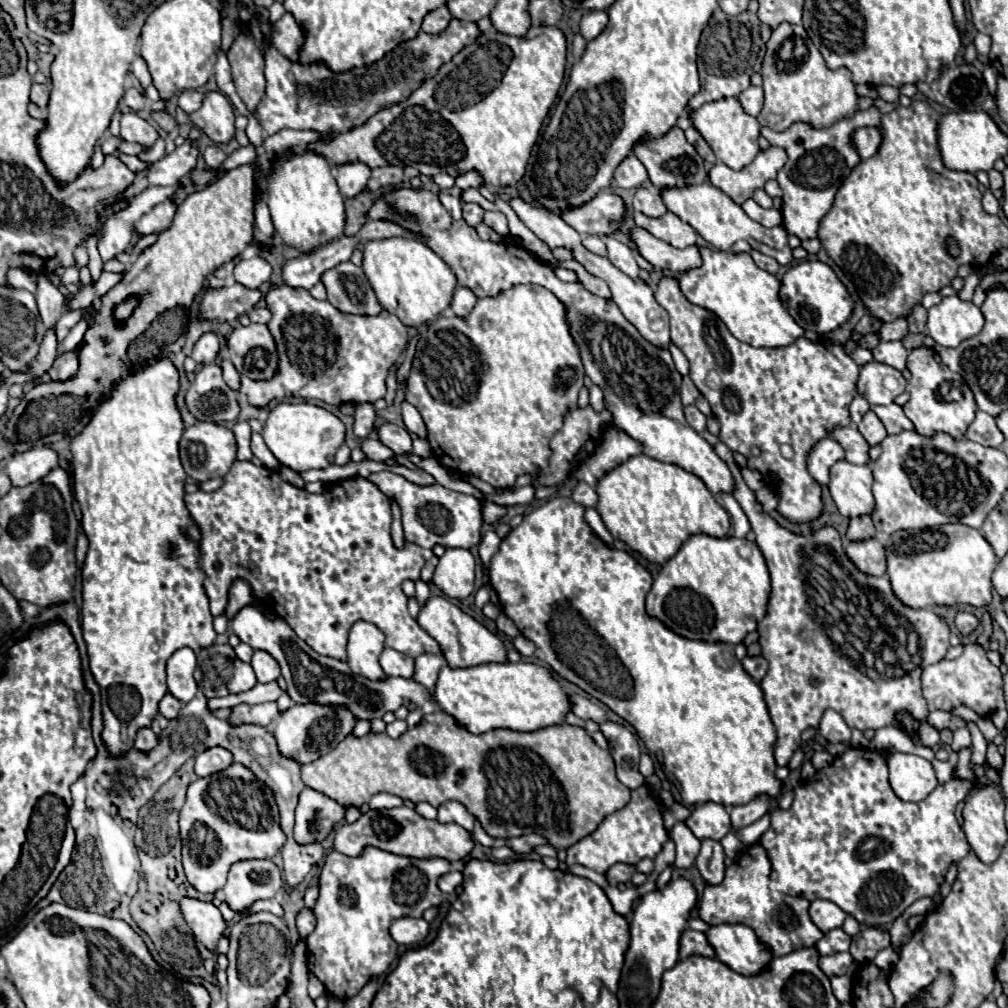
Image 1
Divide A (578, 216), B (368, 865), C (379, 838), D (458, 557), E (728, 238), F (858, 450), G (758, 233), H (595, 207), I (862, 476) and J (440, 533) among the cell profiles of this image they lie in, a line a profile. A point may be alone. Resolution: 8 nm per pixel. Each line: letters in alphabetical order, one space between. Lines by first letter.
A H
B
C
D
E G
F
I
J

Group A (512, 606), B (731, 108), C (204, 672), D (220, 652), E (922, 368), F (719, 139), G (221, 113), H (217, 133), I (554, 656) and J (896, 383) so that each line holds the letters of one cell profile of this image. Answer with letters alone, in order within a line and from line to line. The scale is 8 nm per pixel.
A I
B F
C D
E
G H
J

